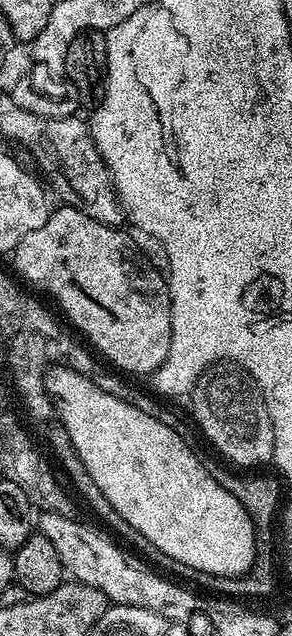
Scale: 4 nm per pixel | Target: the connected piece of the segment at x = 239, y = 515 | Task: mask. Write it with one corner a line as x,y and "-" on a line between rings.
51,366
43,378
48,396
54,402
54,413
59,416
58,425
69,436
85,472
93,476
93,484
101,488
101,496
113,500
115,514
121,516
125,524
137,528
153,548
165,552
177,564
185,564
188,571
200,570
224,580
238,579
246,575
254,564
255,528
254,522
233,492
223,487
218,477
207,471
207,466
191,451
191,442
181,436
169,424
145,416
133,404
117,400
105,392
92,378
78,374
69,366

